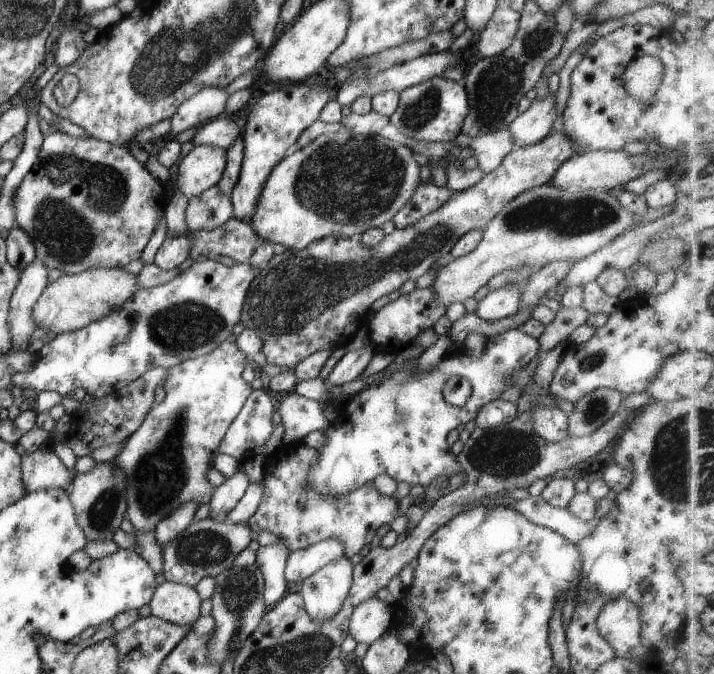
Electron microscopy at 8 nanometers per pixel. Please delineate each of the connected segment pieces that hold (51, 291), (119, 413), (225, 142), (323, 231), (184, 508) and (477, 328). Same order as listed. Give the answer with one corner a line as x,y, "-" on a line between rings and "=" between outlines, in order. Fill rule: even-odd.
119,267
85,269
78,273
61,274
53,282
48,282
33,303
31,320
44,332
56,335
81,329
82,326
99,320
115,310
125,299
137,290
135,275
=
153,367
147,369
139,375
139,378
132,380
123,388
105,396
95,398
86,394
79,401
79,408
70,414
73,421
61,440
68,445
76,458
90,456
92,450
99,446
124,441
140,427
154,402
153,390
157,388
157,385
163,384
168,374
168,370
=
212,118
195,131
190,141
194,145
211,145
226,151
228,146
231,146
231,143
235,140
235,137
241,135
241,130
242,127
236,121
229,120
229,118
=
341,129
334,133
322,134
306,144
303,148
296,150
295,152
288,153
283,157
268,174
267,180
261,189
258,205
255,207
254,213
250,216
251,228
255,231
255,234
259,237
259,240
270,241
273,244
281,244
285,249
299,250
304,246
307,246
311,241
320,239
321,237
350,237
355,233
362,233
364,230
371,227
380,227
383,222
390,220
390,218
409,200
412,190
419,184
419,168
417,162
413,160
413,154
411,149
408,149
405,145
390,141
383,138
378,134
375,135
356,135
352,131
=
195,501
184,502
176,506
172,513
162,518
154,526
154,537
160,550
192,522
191,518
193,518
198,507
=
529,305
521,307
515,314
487,322
481,320
474,312
464,313
458,320
451,323
448,333
452,342
462,343
464,337
469,332
481,333
485,338
490,337
506,330
517,329
520,324
525,322
533,311

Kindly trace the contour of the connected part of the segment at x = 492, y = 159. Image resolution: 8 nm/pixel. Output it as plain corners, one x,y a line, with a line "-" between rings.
508,126
498,131
475,137
474,139
460,132
452,140
453,146
461,149
467,147
472,149
474,152
473,156
477,160
477,168
483,174
491,172
503,156
511,152
511,149
517,147

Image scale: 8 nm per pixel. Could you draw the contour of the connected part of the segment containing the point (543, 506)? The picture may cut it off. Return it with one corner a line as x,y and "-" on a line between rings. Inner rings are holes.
528,495
515,504
507,506
514,508
533,524
550,528
572,543
576,543
594,529
587,525
587,521
579,520
566,508
552,507
547,504
539,495
536,497

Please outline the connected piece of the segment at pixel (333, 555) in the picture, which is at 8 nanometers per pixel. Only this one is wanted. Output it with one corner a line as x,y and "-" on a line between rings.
334,538
320,540
311,546
290,551
283,562
285,582
297,582
313,574
324,564
344,555
342,544

